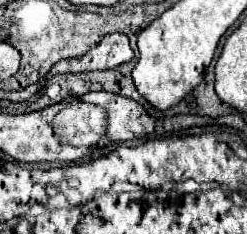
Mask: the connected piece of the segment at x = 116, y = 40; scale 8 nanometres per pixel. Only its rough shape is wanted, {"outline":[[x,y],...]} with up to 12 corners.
{"outline":[[108,34],[84,56],[60,60],[52,74],[110,70],[134,58],[128,36]]}

